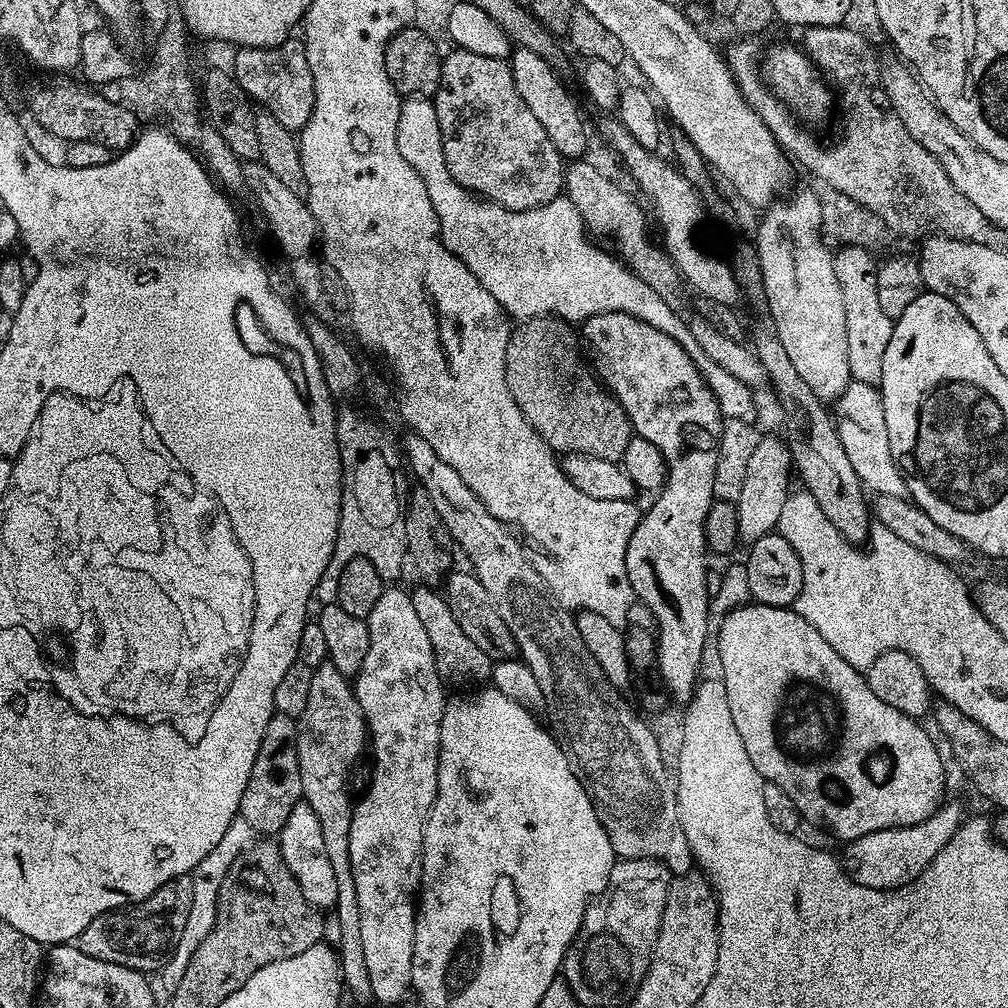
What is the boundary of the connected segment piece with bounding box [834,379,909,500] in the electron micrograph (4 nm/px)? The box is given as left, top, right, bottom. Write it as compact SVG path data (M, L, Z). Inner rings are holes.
M854 379L849 380L846 390L834 402L834 419L840 441L846 450L846 458L850 458L850 466L854 466L854 474L858 474L865 489L876 496L890 494L890 498L909 499L904 476L894 462L894 454L890 450L886 410L882 406L879 387Z

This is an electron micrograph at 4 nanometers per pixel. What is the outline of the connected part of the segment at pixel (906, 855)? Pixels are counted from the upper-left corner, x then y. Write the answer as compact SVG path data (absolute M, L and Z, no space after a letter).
M945 802L930 818L909 828L883 828L849 839L843 845L842 863L848 875L862 886L870 886L874 890L901 888L914 882L914 878L918 878L918 874L922 874L922 870L926 870L926 866L938 858L938 850L942 850L942 846L954 838L965 816L966 813L958 805Z

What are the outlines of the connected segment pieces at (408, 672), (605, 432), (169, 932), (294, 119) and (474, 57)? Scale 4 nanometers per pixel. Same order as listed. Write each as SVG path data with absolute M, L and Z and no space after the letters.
M400 586L385 587L382 598L374 602L374 610L366 617L368 633L370 634L370 650L362 662L360 672L354 678L354 687L358 706L364 715L364 722L368 726L370 737L370 756L376 759L376 765L372 768L372 781L368 784L368 793L355 801L350 822L350 870L354 874L354 890L358 890L358 918L362 918L362 954L366 958L366 970L370 970L370 986L373 999L378 1003L394 1004L400 1001L411 989L412 982L412 955L414 954L414 926L416 925L416 909L418 907L417 893L420 891L420 871L422 870L421 854L424 852L424 827L428 821L428 815L432 809L432 803L436 797L438 786L438 758L440 757L440 727L442 726L442 714L446 703L445 685L436 673L434 662L434 650L430 646L430 638L422 627L422 618L418 618L414 610L411 591L396 588Z
M537 318L521 323L519 327L508 337L506 386L510 386L510 394L514 402L518 402L518 410L522 410L533 430L557 454L573 452L603 460L623 461L626 446L634 435L632 423L616 397L595 375L580 376L584 372L584 364L580 361L580 344L572 333L573 325L559 318Z
M191 875L179 876L166 882L166 886L154 890L154 894L150 894L145 900L135 901L129 908L105 910L101 916L94 918L94 922L90 922L90 926L86 926L86 930L82 930L82 934L76 936L74 943L82 950L82 954L90 958L114 962L118 966L133 968L136 972L145 974L159 973L178 946L178 938L182 938L182 926L186 926L186 918L190 914L190 902L193 899L194 882Z
M289 38L273 48L237 48L231 73L238 86L246 90L249 100L274 114L282 126L299 133L310 122L314 110L314 76L310 74L303 39Z
M461 48L452 50L449 56L447 53L443 57L440 65L440 85L436 91L434 103L438 114L438 130L442 130L442 154L446 158L446 170L450 170L450 174L462 187L485 200L491 200L494 204L501 204L503 208L509 208L511 212L537 208L561 195L566 171L565 161L560 152L554 150L554 142L550 142L546 130L542 130L542 125L538 123L538 118L534 118L533 112L526 107L526 102L522 102L522 98L518 95L518 86L514 86L512 65L508 60L486 58L482 54L470 54L470 50L462 50Z

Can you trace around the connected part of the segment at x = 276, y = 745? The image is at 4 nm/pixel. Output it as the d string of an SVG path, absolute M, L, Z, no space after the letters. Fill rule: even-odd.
M275 711L270 722L266 722L266 734L262 734L262 746L258 746L258 758L254 758L254 770L250 770L250 782L242 790L239 815L250 822L250 826L261 837L275 837L282 830L290 810L301 803L302 774L298 766L298 742L296 741L297 721L286 714Z

